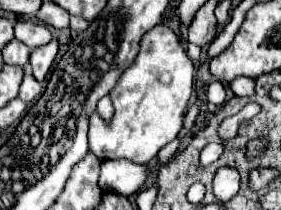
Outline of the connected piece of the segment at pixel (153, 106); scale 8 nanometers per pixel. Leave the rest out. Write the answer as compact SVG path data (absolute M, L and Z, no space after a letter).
M166 24L154 26L148 34L144 34L136 62L124 70L120 82L110 92L114 116L110 120L102 120L98 114L90 116L90 152L100 160L124 158L134 164L148 164L182 130L192 86L194 64L182 48L178 36Z

